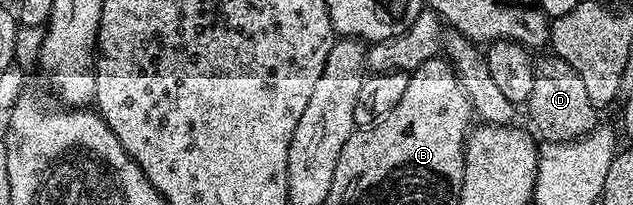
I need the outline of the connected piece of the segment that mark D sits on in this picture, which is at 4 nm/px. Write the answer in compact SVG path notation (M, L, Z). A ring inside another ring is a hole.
M548 55L541 65L539 62L535 66L535 70L534 87L528 96L526 108L528 117L532 120L531 128L541 142L576 141L580 137L587 137L597 128L598 110L590 103L590 95L586 95L582 75L578 75L578 71L570 67L570 63L566 63L558 56Z

